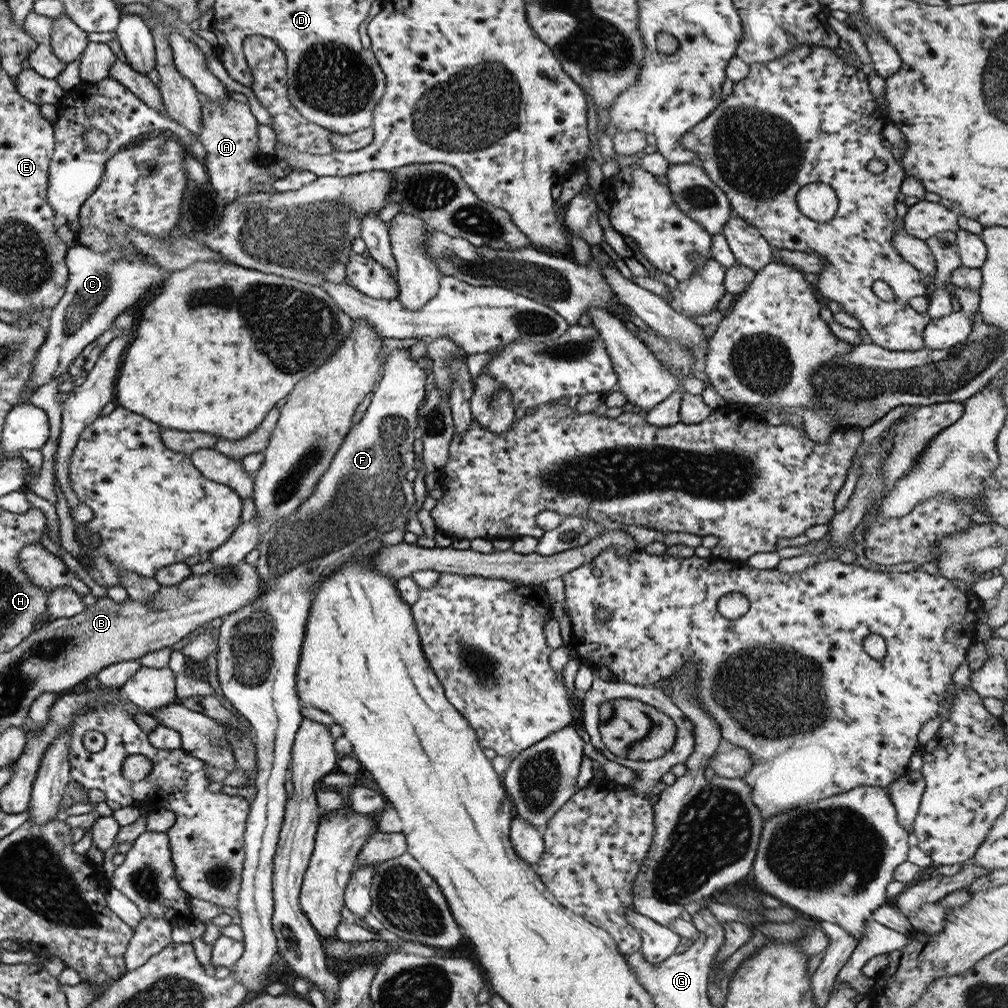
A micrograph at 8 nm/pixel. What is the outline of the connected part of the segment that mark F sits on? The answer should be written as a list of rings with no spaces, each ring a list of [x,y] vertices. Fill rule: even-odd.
[[[393,349],[390,351],[386,361],[384,362],[383,375],[381,380],[377,384],[375,391],[371,392],[370,403],[367,405],[367,408],[364,410],[364,415],[359,419],[357,425],[352,425],[352,427],[347,431],[347,434],[344,436],[343,442],[337,449],[337,452],[333,455],[331,462],[329,463],[328,469],[319,477],[313,492],[299,505],[299,508],[295,512],[289,514],[287,518],[283,520],[278,520],[277,522],[272,523],[268,530],[263,533],[262,539],[259,542],[257,549],[259,550],[259,557],[254,565],[258,579],[262,582],[262,593],[257,595],[257,598],[254,598],[251,602],[235,609],[232,613],[222,617],[222,622],[218,627],[219,632],[216,636],[217,640],[217,677],[219,681],[219,687],[221,687],[221,694],[225,699],[231,703],[231,706],[243,717],[247,724],[252,728],[254,734],[254,749],[256,750],[256,773],[254,778],[253,787],[255,787],[256,794],[253,797],[253,800],[250,801],[250,807],[246,816],[244,835],[243,835],[243,850],[244,850],[244,861],[243,868],[241,871],[241,880],[240,880],[240,889],[237,897],[237,906],[236,909],[239,913],[240,918],[240,928],[243,932],[242,943],[244,946],[242,955],[239,957],[239,960],[236,960],[234,964],[230,967],[231,973],[234,974],[234,980],[237,983],[241,983],[246,986],[246,995],[253,998],[256,994],[261,994],[265,986],[267,986],[270,981],[268,976],[268,968],[272,963],[272,960],[277,956],[277,945],[276,938],[271,927],[271,918],[273,910],[273,899],[272,899],[272,858],[274,857],[274,852],[276,849],[276,844],[278,841],[278,834],[280,831],[280,824],[283,820],[284,815],[284,804],[287,800],[287,794],[285,794],[284,782],[285,782],[285,773],[289,772],[290,764],[290,752],[292,749],[292,744],[294,741],[294,736],[296,730],[301,723],[301,714],[299,710],[300,700],[297,698],[295,691],[295,678],[297,672],[297,665],[300,656],[300,647],[302,644],[302,638],[304,637],[304,626],[306,623],[306,617],[308,616],[308,610],[310,607],[310,588],[315,586],[316,580],[322,576],[322,573],[327,569],[331,568],[333,565],[340,565],[342,562],[345,562],[353,552],[359,550],[361,544],[365,544],[368,540],[379,539],[382,534],[385,532],[392,534],[397,533],[397,528],[404,528],[407,524],[405,519],[407,518],[407,512],[409,508],[414,504],[415,499],[413,498],[413,489],[412,483],[405,479],[405,474],[408,470],[414,468],[413,457],[414,452],[412,445],[414,442],[413,434],[417,431],[416,428],[416,412],[420,402],[423,400],[425,390],[425,374],[422,370],[421,365],[418,361],[413,361],[409,358],[409,349]]]

